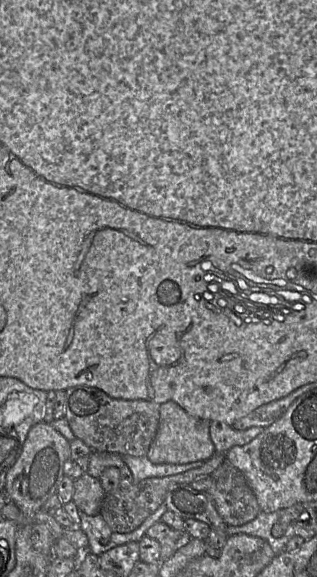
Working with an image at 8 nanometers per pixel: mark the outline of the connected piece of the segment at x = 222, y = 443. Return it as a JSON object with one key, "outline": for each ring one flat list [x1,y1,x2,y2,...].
{"outline":[[210,422,210,437,216,454,226,454,233,447,248,444,263,430,261,427,236,430,224,422]]}

